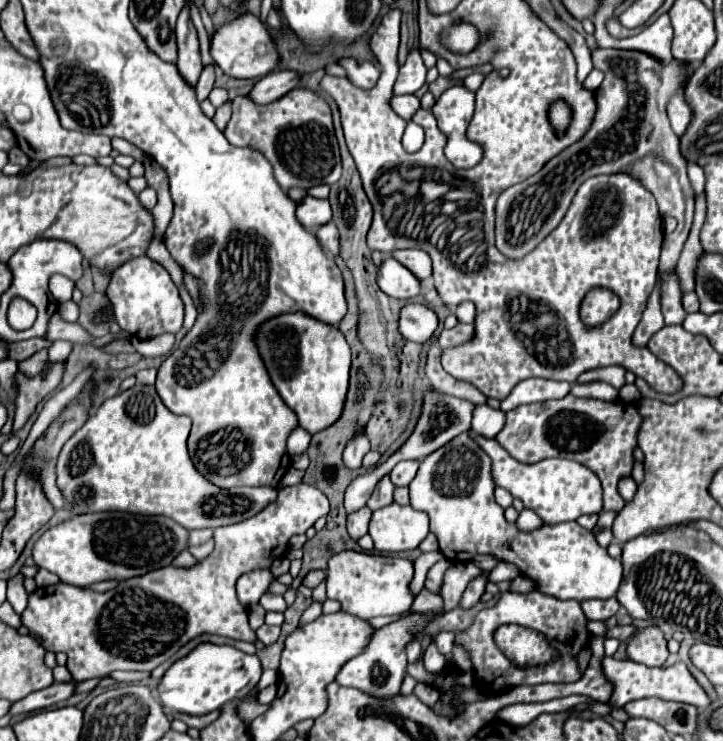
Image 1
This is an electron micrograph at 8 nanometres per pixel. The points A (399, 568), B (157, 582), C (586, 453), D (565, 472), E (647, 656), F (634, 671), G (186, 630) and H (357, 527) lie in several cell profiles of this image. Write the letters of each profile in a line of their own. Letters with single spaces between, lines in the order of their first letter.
A
B G
C
D
E
F
H

